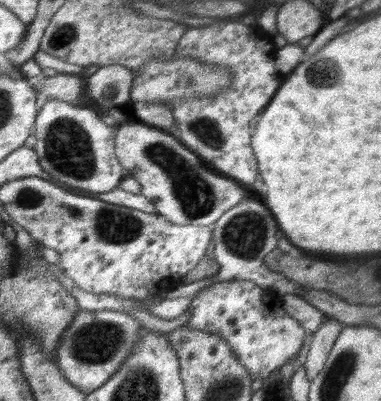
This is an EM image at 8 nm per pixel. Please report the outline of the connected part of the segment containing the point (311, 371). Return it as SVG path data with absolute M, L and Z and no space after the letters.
M334 319L326 320L321 327L310 337L310 348L306 354L303 366L306 370L306 378L312 380L323 368L328 354L334 346L340 331L344 325Z

